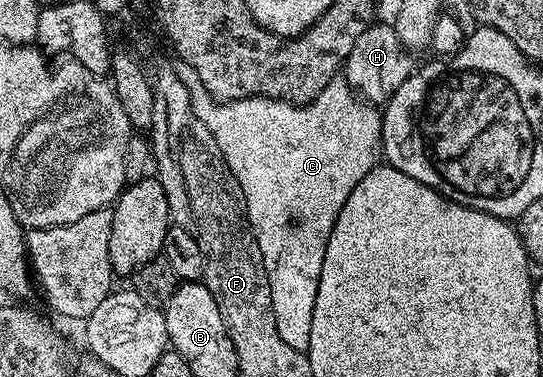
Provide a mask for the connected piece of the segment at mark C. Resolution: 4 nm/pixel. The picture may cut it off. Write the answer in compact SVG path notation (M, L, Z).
M175 62L174 68L182 87L190 91L192 106L202 123L214 135L222 155L240 184L244 205L248 209L248 225L262 251L278 335L294 351L307 353L310 347L310 319L314 319L314 299L318 295L318 279L322 275L322 259L330 231L342 211L342 203L366 179L366 175L382 157L382 113L377 106L357 97L343 76L336 76L322 90L317 100L307 105L291 105L274 97L247 97L241 101L217 101L202 87L198 71L190 63Z

